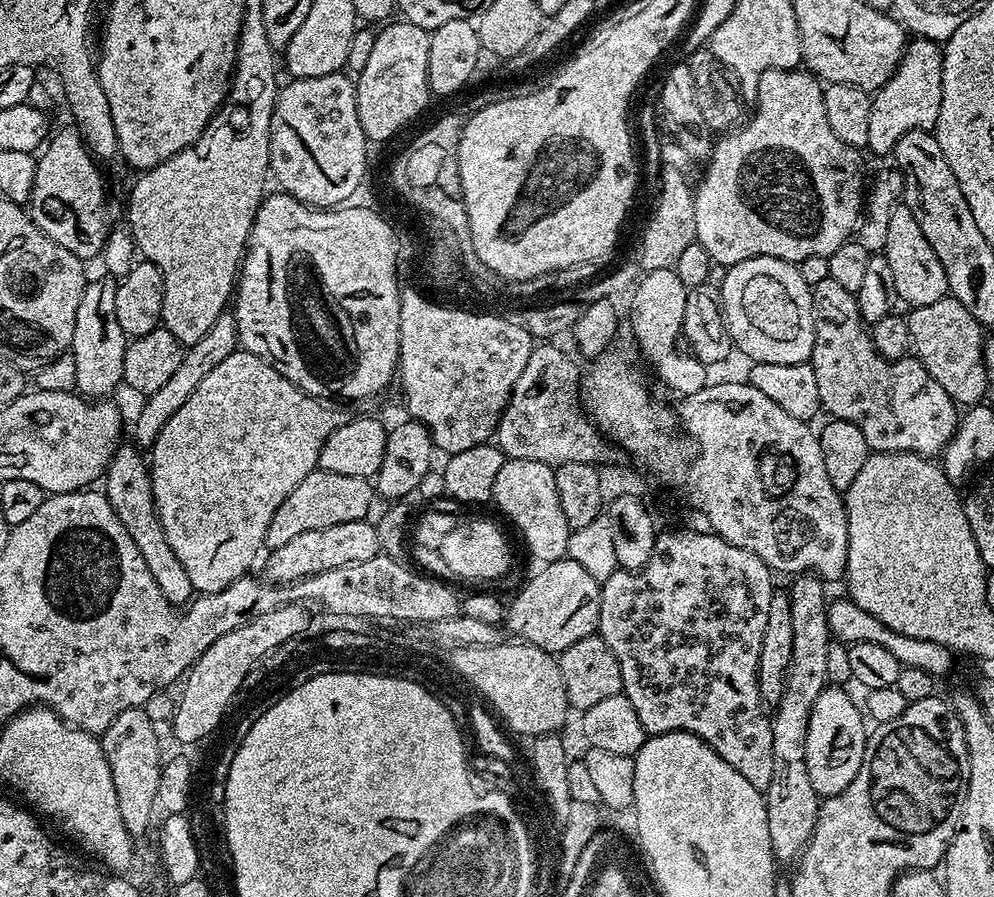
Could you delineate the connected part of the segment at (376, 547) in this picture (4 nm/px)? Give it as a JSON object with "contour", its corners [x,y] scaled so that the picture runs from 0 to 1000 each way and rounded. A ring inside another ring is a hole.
{"contour":[[[373,579],[344,582],[340,586],[328,586],[324,591],[308,591],[300,600],[292,600],[283,611],[273,612],[270,624],[271,648],[285,653],[302,647],[305,642],[315,642],[324,635],[336,635],[336,631],[348,631],[356,627],[368,627],[368,622],[383,619],[380,591]]]}

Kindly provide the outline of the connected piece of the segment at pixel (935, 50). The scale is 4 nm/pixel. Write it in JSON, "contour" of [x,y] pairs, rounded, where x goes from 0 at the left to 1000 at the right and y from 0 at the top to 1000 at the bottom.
{"contour":[[[918,42],[909,50],[909,59],[889,97],[877,107],[875,137],[871,139],[872,168],[892,175],[907,154],[920,145],[938,147],[944,136],[944,123],[948,120],[948,69],[947,50],[940,45]]]}

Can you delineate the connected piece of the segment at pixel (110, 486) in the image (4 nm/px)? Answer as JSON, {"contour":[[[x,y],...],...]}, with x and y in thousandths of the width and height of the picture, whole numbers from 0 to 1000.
{"contour":[[[125,493],[113,507],[109,516],[109,525],[103,535],[103,547],[108,553],[111,564],[127,586],[127,595],[135,600],[135,609],[139,609],[139,618],[143,618],[147,631],[151,631],[151,640],[155,640],[155,649],[159,649],[159,658],[173,673],[185,676],[194,668],[195,657],[183,627],[179,627],[179,618],[171,613],[171,604],[167,604],[167,595],[163,591],[161,574],[155,560],[153,545],[153,527],[146,505],[136,494]]]}

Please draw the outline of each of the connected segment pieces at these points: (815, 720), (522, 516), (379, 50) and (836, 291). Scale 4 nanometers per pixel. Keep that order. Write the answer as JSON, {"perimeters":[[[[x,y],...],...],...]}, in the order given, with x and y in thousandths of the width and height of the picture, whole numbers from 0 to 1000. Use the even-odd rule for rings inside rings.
{"perimeters":[[[[845,765],[830,766],[815,792],[811,814],[811,858],[821,886],[826,890],[841,887],[851,881],[851,876],[855,876],[859,863],[863,863],[869,839],[871,798],[866,786],[862,781],[860,785],[849,770]]],[[[508,512],[501,533],[497,533],[495,557],[511,574],[511,580],[523,592],[531,615],[544,630],[570,621],[570,602],[573,594],[565,563],[561,560],[561,542],[556,518],[532,513]]],[[[399,21],[399,27],[390,25],[386,32],[378,36],[376,57],[368,74],[357,86],[358,113],[360,114],[360,132],[364,136],[364,145],[371,157],[390,156],[398,152],[427,119],[431,116],[433,99],[431,96],[431,75],[433,74],[433,36],[425,29],[416,29],[411,22]]],[[[835,311],[816,318],[816,323],[819,386],[815,405],[823,426],[826,456],[838,468],[859,470],[878,505],[918,504],[931,511],[945,509],[962,482],[962,447],[940,426],[921,396],[893,401],[879,390],[855,323]]]]}

